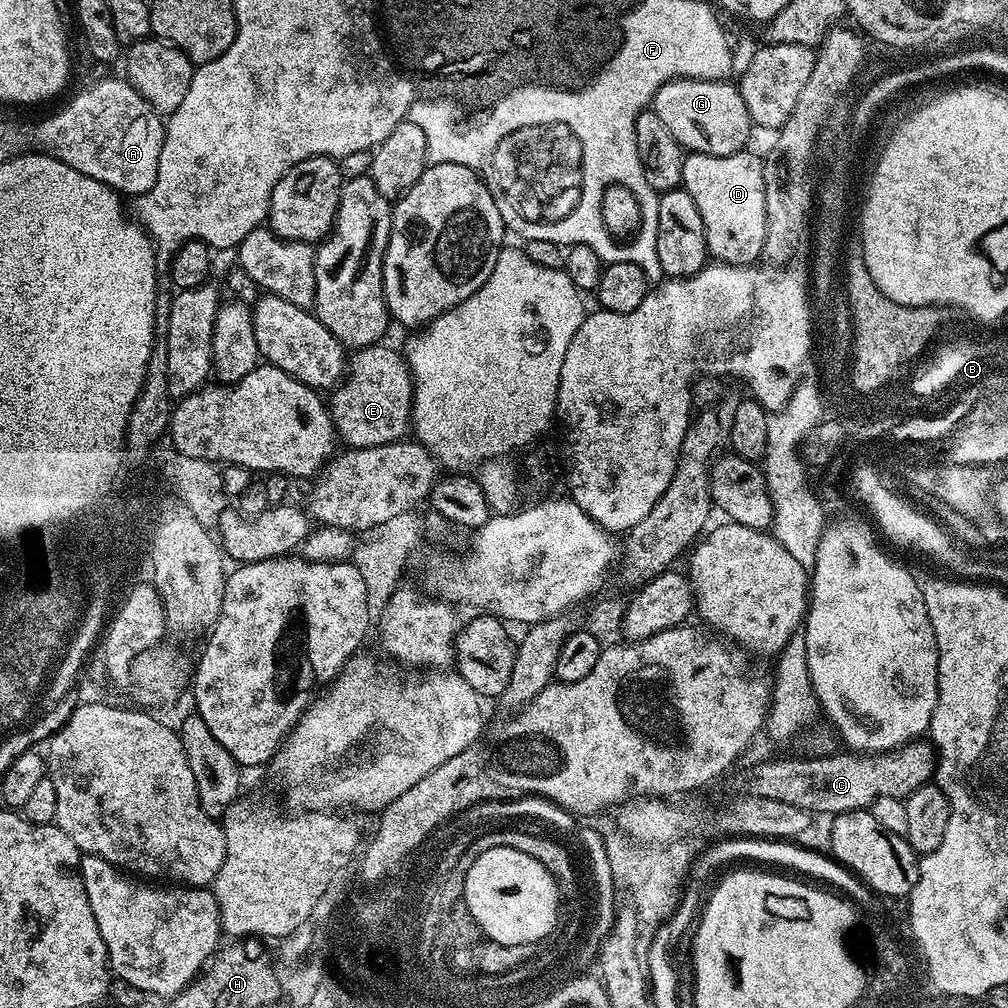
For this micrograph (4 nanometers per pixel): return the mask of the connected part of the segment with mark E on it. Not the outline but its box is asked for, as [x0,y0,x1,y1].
[330,342,414,448]

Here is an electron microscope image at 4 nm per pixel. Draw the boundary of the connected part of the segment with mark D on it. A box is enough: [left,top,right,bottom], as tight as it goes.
[682,150,766,265]

